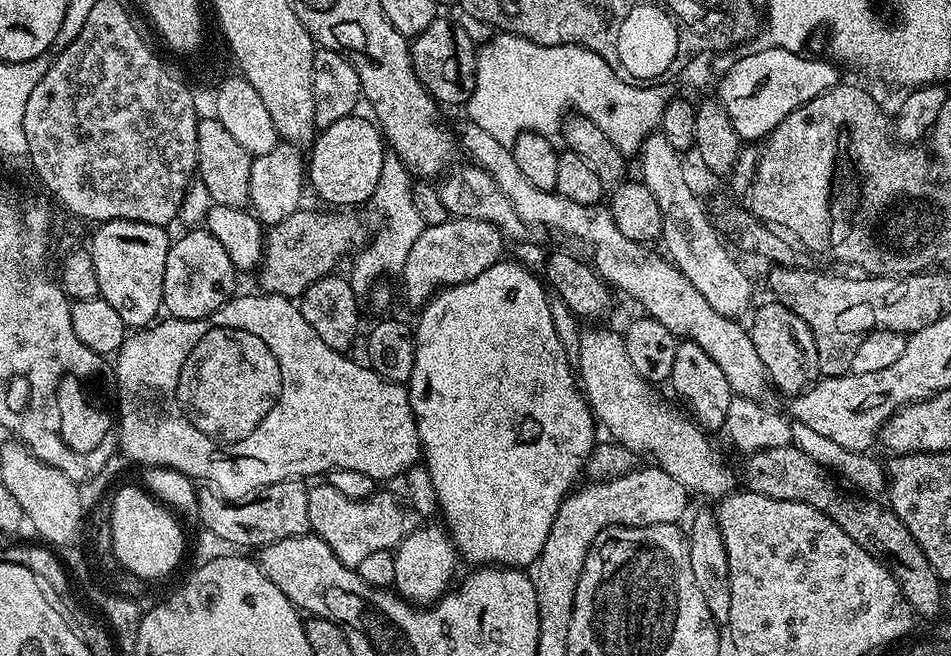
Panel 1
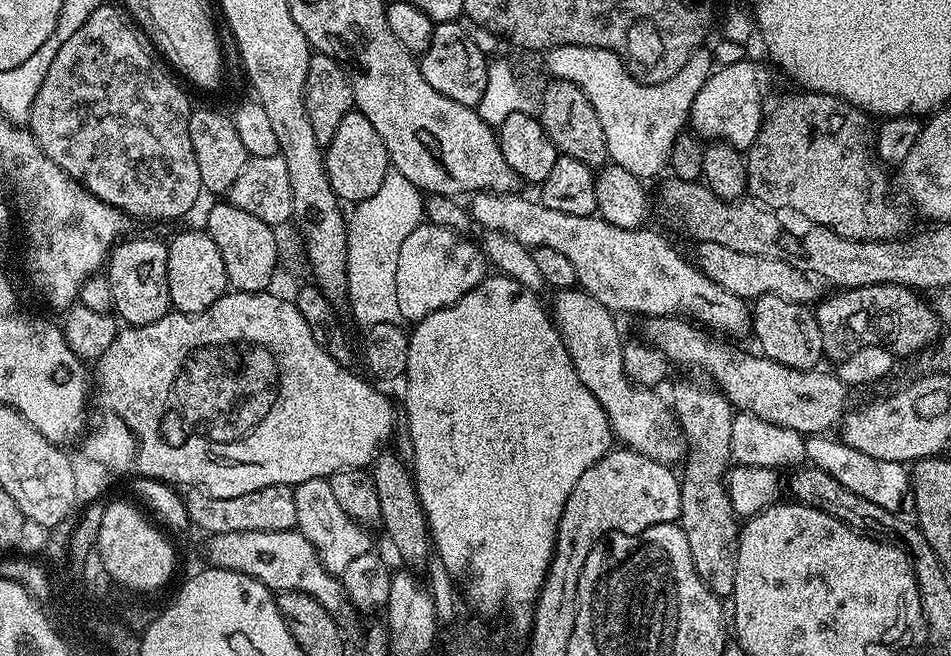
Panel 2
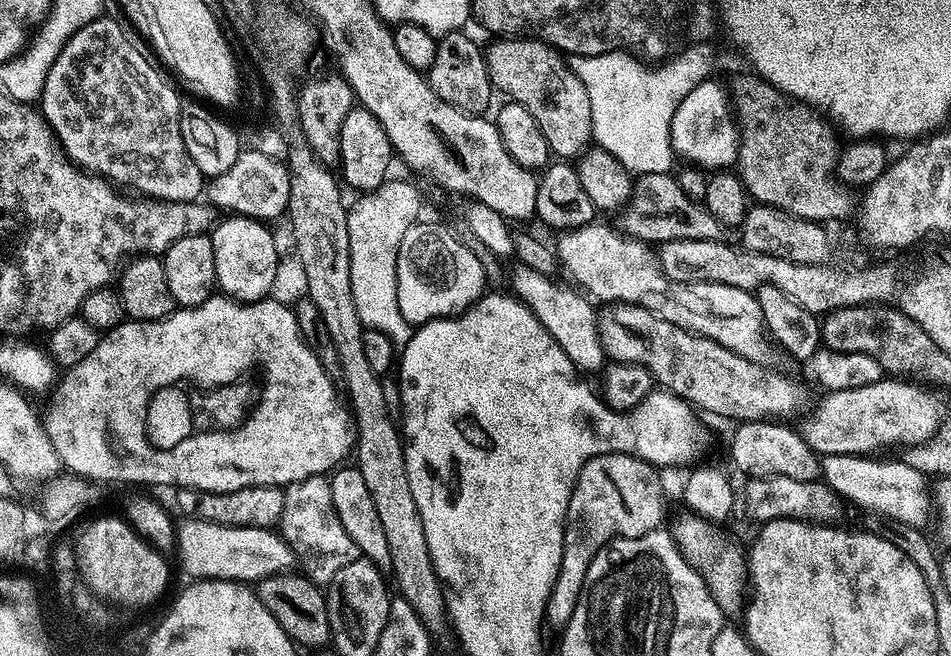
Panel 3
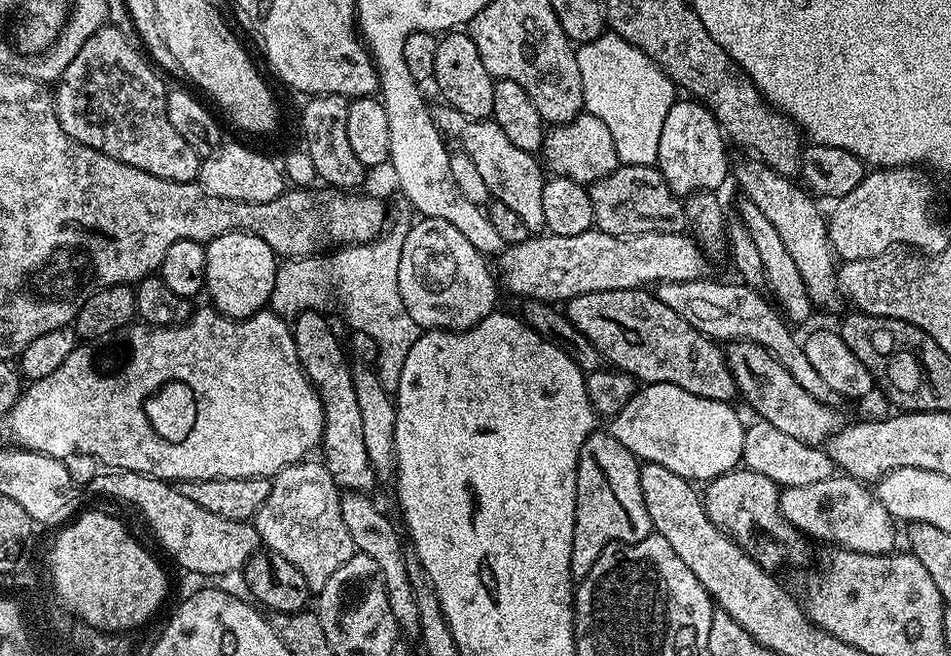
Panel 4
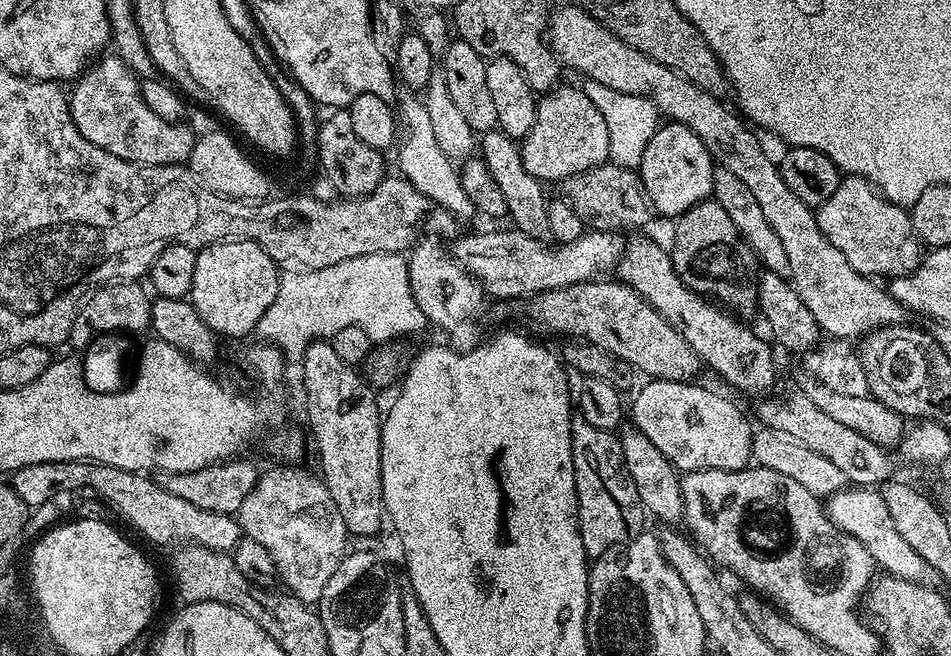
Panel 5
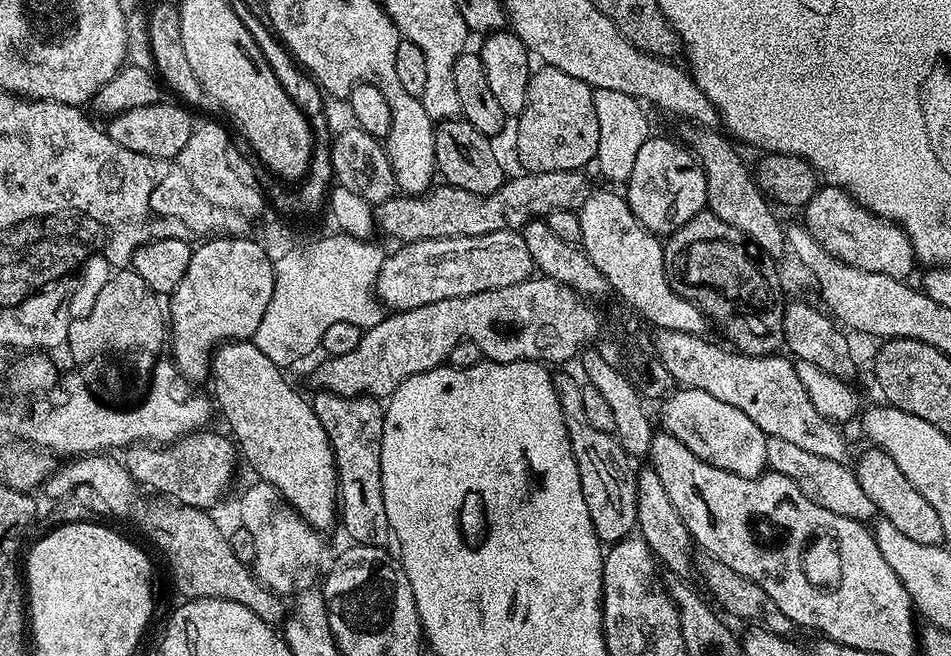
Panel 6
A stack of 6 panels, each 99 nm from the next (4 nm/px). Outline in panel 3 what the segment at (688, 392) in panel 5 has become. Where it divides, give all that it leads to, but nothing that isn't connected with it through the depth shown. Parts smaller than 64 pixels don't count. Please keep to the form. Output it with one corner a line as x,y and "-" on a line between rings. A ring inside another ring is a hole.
653,390
631,412
616,412
616,424
634,424
634,432
616,432
616,452
631,452
638,459
655,464
661,469
672,468
675,464
692,464
695,460
702,459
708,448
708,432
699,418
701,419
697,409
686,403
681,396
667,390

